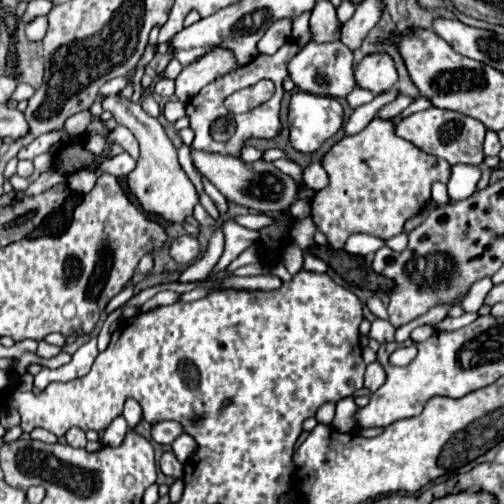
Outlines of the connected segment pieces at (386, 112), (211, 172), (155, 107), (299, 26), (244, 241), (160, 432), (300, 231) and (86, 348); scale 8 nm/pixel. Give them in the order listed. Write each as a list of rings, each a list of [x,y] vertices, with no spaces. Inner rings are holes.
[[[398,96],[396,100],[392,100],[390,104],[386,104],[386,106],[378,112],[378,118],[382,118],[382,120],[390,120],[390,118],[398,116],[408,104],[410,104],[410,98],[408,98],[408,96]]]
[[[192,150],[192,162],[194,162],[194,168],[226,196],[226,200],[246,206],[250,210],[276,214],[280,212],[280,208],[288,208],[298,198],[296,182],[284,172],[280,172],[272,162],[256,160],[248,164],[248,162],[242,162],[238,156],[204,152],[204,150]]]
[[[142,86],[142,94],[144,94],[144,110],[146,110],[150,116],[154,116],[154,118],[160,118],[160,116],[162,116],[162,108],[160,108],[160,104],[154,100],[154,94],[152,94],[152,90]]]
[[[304,12],[302,16],[298,16],[298,18],[294,20],[294,34],[292,34],[292,38],[294,38],[294,42],[296,42],[298,46],[306,46],[306,44],[312,40],[310,14],[312,14],[312,12]]]
[[[226,220],[222,224],[222,230],[226,234],[226,248],[224,248],[224,254],[222,258],[218,260],[214,272],[218,270],[224,270],[228,268],[228,264],[232,260],[236,260],[248,246],[252,246],[260,236],[256,236],[256,230],[248,230],[248,228],[242,228],[238,226],[234,220]]]
[[[166,420],[152,426],[152,438],[160,444],[172,444],[180,434],[184,434],[184,428],[180,422],[174,422],[174,420]]]
[[[312,218],[296,220],[292,226],[292,242],[298,244],[300,248],[310,248],[314,244],[314,232],[316,224],[312,222]]]
[[[92,338],[90,342],[86,342],[84,346],[78,348],[78,352],[72,356],[72,362],[70,364],[66,364],[62,368],[56,368],[56,370],[42,368],[40,374],[36,374],[34,386],[38,390],[44,390],[50,382],[70,382],[70,380],[82,378],[82,376],[86,376],[90,372],[96,356],[98,356],[96,338]]]

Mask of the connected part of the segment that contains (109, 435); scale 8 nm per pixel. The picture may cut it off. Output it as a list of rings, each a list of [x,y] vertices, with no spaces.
[[[118,416],[106,430],[104,430],[104,438],[102,438],[102,444],[106,446],[120,446],[124,436],[128,432],[128,424],[122,416]]]

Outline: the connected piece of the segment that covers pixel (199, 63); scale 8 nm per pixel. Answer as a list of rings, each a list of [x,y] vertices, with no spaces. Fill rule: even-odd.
[[[214,48],[208,56],[192,62],[176,78],[176,96],[180,102],[190,102],[206,84],[236,68],[236,58],[224,48]]]

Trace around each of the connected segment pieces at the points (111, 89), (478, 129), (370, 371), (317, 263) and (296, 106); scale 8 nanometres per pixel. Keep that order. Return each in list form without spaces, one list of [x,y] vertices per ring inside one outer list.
[[[124,78],[110,80],[110,82],[106,82],[106,84],[100,88],[100,96],[102,96],[102,98],[104,98],[104,96],[114,96],[114,94],[118,94],[126,84],[128,84],[128,82],[126,82]]]
[[[430,106],[424,112],[416,112],[404,120],[400,120],[396,124],[396,134],[408,142],[412,142],[414,146],[418,146],[420,150],[444,158],[450,164],[474,164],[480,166],[484,160],[484,152],[482,152],[482,142],[484,142],[484,132],[486,126],[466,114],[460,112],[452,112],[452,110],[442,110],[442,108],[434,108]]]
[[[372,362],[366,366],[366,374],[364,374],[364,386],[370,392],[376,392],[376,388],[380,388],[384,384],[384,368],[380,366],[380,362]]]
[[[304,254],[304,268],[308,270],[308,272],[318,272],[318,274],[322,274],[322,272],[326,272],[328,270],[328,264],[326,262],[322,262],[320,258],[316,258],[316,256],[312,256],[312,254]]]
[[[296,92],[290,100],[290,144],[304,154],[316,152],[344,122],[344,110],[336,98]]]

